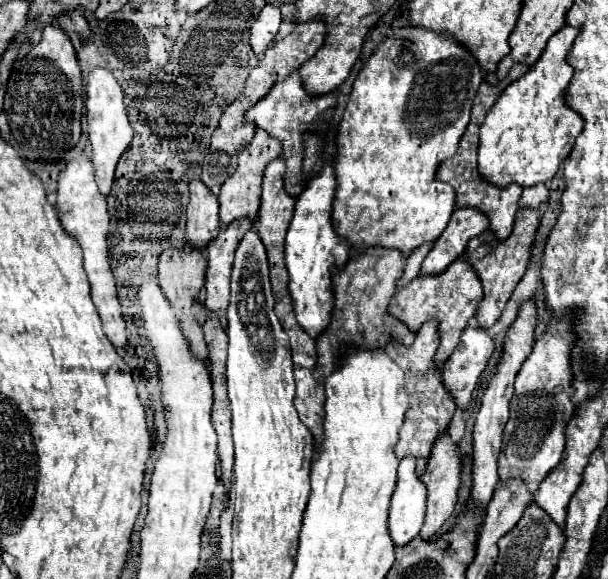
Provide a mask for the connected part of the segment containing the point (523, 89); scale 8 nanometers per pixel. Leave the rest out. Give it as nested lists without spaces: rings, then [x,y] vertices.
[[[565,25],[561,31],[557,31],[557,35],[549,39],[539,61],[521,79],[513,81],[501,93],[493,109],[487,113],[481,125],[481,143],[479,143],[479,171],[483,171],[483,179],[499,187],[505,187],[509,183],[531,187],[535,183],[549,181],[557,173],[561,161],[569,157],[577,135],[583,131],[583,119],[565,101],[565,93],[573,77],[573,69],[567,63],[567,53],[571,51],[577,35],[579,35],[579,27],[571,27],[571,25]]]

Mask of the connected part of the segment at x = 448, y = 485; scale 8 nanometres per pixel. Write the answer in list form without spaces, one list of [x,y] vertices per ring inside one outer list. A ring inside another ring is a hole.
[[[443,433],[437,437],[433,449],[431,449],[431,459],[427,463],[427,469],[423,473],[423,483],[427,485],[427,515],[425,515],[425,523],[421,527],[421,537],[423,539],[431,539],[439,527],[451,517],[455,505],[457,505],[457,491],[459,491],[459,485],[461,485],[461,463],[463,457],[461,457],[461,451],[459,451],[459,445],[451,439],[449,433]]]

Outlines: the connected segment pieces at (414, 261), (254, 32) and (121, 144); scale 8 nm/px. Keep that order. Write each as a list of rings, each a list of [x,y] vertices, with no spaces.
[[[427,243],[427,245],[421,245],[421,247],[413,249],[413,253],[411,253],[411,255],[409,255],[409,259],[407,259],[405,273],[403,273],[403,277],[399,279],[397,287],[407,285],[407,283],[409,283],[409,279],[413,279],[413,277],[417,277],[417,275],[419,275],[419,271],[421,271],[421,263],[423,263],[423,259],[427,257],[427,253],[431,251],[431,247],[433,247],[433,243]]]
[[[265,5],[257,17],[257,21],[251,27],[251,47],[255,55],[261,59],[265,49],[273,43],[281,23],[281,11],[275,5]]]
[[[93,69],[87,79],[87,123],[89,123],[89,139],[93,145],[93,167],[95,167],[95,177],[99,183],[99,189],[103,195],[109,195],[111,183],[113,183],[113,173],[119,157],[129,149],[131,139],[133,139],[133,129],[127,117],[125,109],[125,95],[121,89],[121,83],[115,79],[115,75],[107,69]]]

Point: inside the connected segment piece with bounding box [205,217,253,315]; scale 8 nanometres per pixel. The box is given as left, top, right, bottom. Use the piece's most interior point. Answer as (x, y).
(220, 251)

